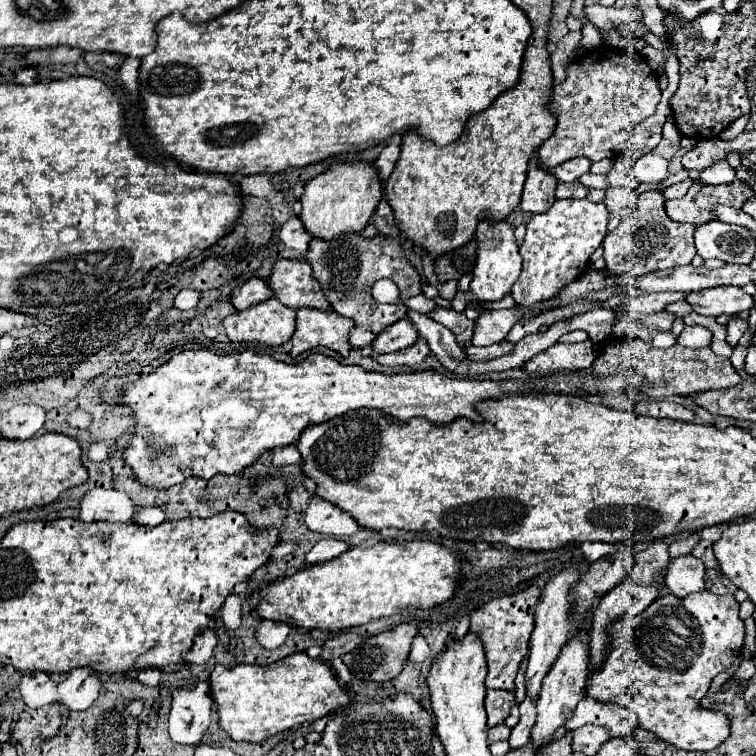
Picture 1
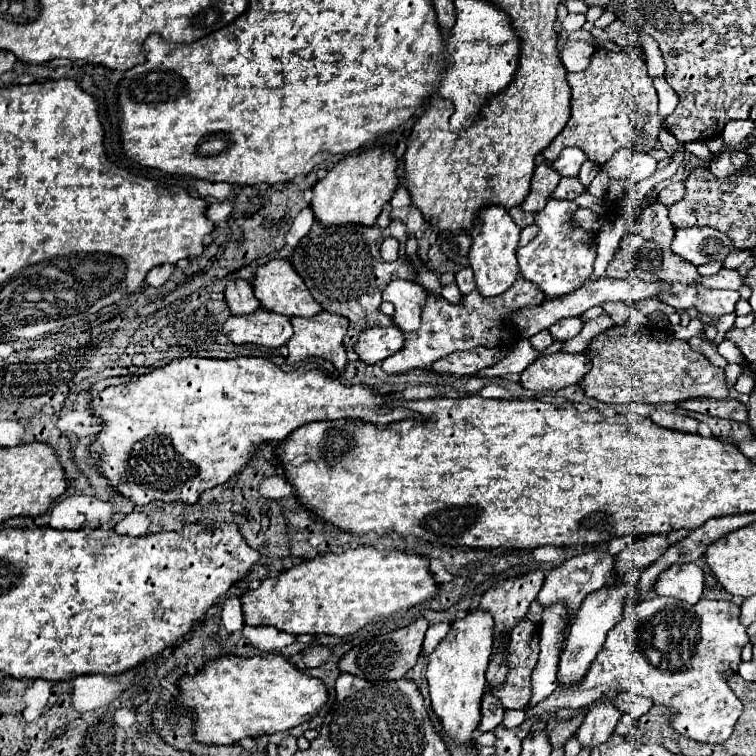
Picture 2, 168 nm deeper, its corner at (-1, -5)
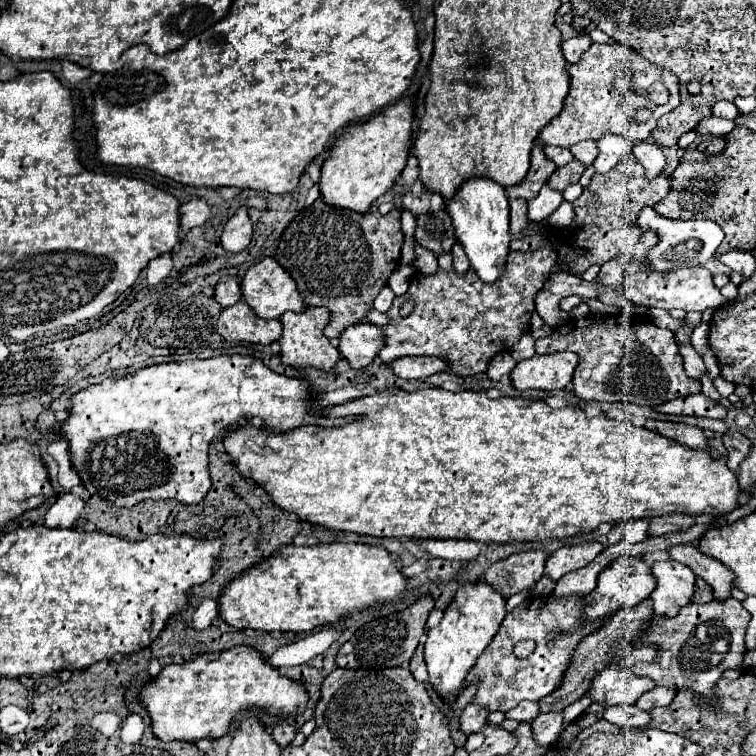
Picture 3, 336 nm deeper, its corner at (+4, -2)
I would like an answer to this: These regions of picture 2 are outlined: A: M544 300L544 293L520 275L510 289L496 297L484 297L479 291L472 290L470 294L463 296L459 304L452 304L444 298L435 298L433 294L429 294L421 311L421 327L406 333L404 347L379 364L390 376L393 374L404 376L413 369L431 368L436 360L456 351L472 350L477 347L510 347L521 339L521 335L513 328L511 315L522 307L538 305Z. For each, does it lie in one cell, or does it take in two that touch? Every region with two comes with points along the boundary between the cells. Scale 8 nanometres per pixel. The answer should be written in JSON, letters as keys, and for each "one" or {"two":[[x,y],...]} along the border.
{"A":"one"}

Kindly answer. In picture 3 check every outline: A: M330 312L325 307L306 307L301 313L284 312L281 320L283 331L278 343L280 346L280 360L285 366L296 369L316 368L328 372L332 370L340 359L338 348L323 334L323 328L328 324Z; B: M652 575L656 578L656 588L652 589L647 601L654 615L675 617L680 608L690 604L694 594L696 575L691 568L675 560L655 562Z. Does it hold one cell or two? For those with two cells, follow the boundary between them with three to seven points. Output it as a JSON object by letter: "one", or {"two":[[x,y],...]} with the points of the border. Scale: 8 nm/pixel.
{"A":"one","B":"one"}

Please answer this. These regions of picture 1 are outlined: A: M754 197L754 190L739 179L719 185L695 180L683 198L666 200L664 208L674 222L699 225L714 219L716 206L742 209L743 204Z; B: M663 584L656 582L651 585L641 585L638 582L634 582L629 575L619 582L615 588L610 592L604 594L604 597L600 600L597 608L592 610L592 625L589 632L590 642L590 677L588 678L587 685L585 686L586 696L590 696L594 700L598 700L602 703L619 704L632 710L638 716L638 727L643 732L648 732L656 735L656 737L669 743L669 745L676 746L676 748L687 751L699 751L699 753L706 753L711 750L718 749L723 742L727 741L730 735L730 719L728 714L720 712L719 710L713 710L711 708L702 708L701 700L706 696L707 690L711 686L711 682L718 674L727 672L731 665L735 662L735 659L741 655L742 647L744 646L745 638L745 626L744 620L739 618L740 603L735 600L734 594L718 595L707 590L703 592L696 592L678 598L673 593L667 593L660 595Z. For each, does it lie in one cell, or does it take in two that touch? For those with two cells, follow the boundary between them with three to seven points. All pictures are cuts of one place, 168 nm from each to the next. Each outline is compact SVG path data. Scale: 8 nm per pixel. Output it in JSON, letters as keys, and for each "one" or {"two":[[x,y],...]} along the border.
{"A":"one","B":{"two":[[659,594],[639,613],[620,615],[607,626],[607,649],[600,663],[591,670]]}}

